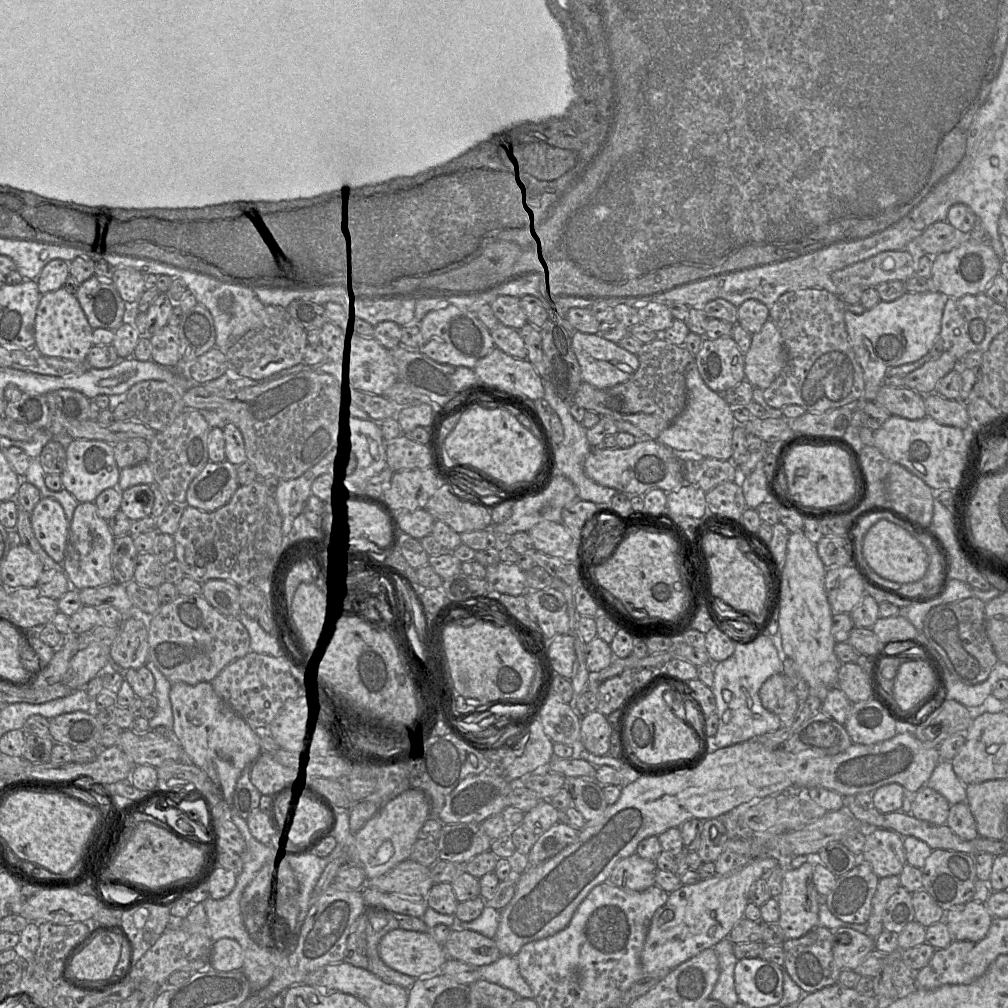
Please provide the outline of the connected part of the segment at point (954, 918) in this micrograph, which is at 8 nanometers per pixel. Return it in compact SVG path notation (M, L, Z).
M973 900L947 910L943 918L953 941L972 942L985 938L992 920L986 905Z

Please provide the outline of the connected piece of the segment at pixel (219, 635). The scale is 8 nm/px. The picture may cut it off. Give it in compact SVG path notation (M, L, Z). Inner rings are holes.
M178 596L172 602L161 604L151 616L132 614L126 617L121 623L119 635L110 646L111 664L115 668L126 671L147 665L154 676L155 687L152 696L157 700L157 711L149 720L151 729L158 726L173 729L170 683L191 684L200 680L210 680L233 660L237 653L238 645L233 641L231 622L212 608L202 596Z

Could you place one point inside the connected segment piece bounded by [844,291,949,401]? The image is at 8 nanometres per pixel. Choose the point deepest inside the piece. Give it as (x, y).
(890, 334)

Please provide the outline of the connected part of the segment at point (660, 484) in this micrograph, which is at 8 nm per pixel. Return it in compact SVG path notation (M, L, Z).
M639 439L630 447L617 449L591 448L583 462L583 470L586 476L595 483L604 487L613 488L618 493L628 497L643 496L653 490L667 493L677 490L681 485L685 484L682 475L681 461L673 450L659 444L656 439Z

